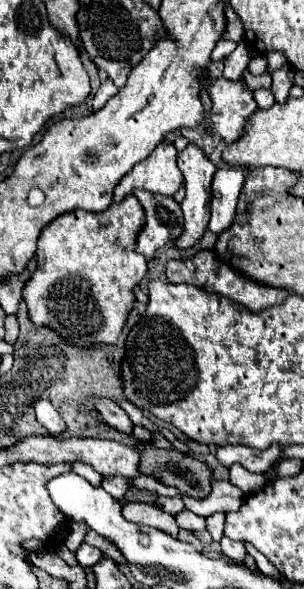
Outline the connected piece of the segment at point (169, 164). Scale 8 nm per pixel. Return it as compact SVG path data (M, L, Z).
M160 143L148 159L140 161L114 189L114 199L122 201L134 189L146 189L152 193L174 195L182 185L182 173L176 165L176 147L170 143Z

